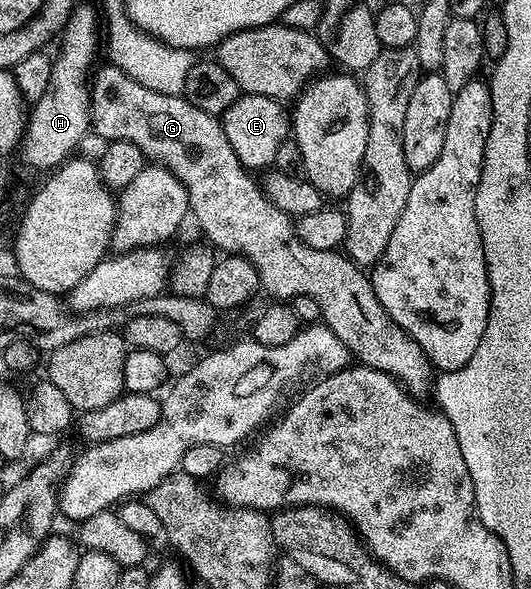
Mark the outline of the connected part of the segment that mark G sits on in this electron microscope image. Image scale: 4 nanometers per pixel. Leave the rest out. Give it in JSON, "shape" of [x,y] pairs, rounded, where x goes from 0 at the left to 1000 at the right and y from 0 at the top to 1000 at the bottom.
{"shape":[[[207,110],[188,112],[177,122],[175,139],[169,143],[171,149],[171,222],[177,228],[186,228],[194,239],[207,239],[213,236],[234,236],[250,246],[258,246],[266,253],[266,260],[279,272],[290,273],[305,284],[315,284],[324,290],[331,301],[343,307],[352,321],[352,350],[356,353],[358,370],[369,372],[375,377],[379,390],[390,397],[390,406],[399,421],[411,423],[414,419],[420,430],[427,433],[452,433],[454,438],[465,440],[484,457],[488,465],[490,489],[499,496],[505,494],[510,504],[525,511],[544,511],[556,501],[573,501],[574,504],[589,504],[589,511],[597,511],[601,520],[601,538],[606,553],[620,557],[620,560],[635,572],[635,579],[642,579],[653,587],[655,596],[682,621],[701,623],[712,630],[723,630],[727,637],[742,637],[768,664],[776,667],[791,667],[789,664],[806,662],[808,645],[815,637],[815,625],[804,603],[793,593],[793,586],[785,586],[785,579],[778,579],[778,572],[763,559],[755,559],[755,552],[748,552],[740,545],[740,538],[733,538],[733,531],[725,531],[725,525],[718,518],[718,511],[710,511],[706,492],[699,482],[697,472],[670,448],[663,447],[653,438],[652,431],[640,430],[637,424],[606,426],[605,423],[582,423],[582,416],[574,416],[563,407],[559,397],[557,380],[552,377],[550,367],[537,363],[529,355],[522,355],[522,348],[514,348],[514,341],[503,333],[501,323],[493,316],[480,312],[482,299],[467,290],[463,284],[454,280],[454,273],[446,273],[446,260],[439,260],[439,246],[431,246],[431,233],[424,233],[424,219],[418,207],[407,197],[394,192],[379,192],[379,185],[371,185],[360,177],[352,166],[339,161],[313,161],[311,158],[290,156],[288,151],[277,151],[273,144],[266,144],[258,138],[250,138],[250,131],[243,131],[228,117]]]}

